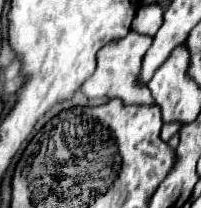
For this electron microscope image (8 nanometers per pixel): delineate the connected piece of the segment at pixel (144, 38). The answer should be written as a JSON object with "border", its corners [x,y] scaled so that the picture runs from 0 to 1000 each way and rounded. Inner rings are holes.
{"border":[[[647,149],[607,188],[547,197],[527,226],[507,226],[488,245],[488,322],[478,322],[468,361],[408,409],[408,447],[448,476],[532,466],[537,476],[597,471],[617,495],[766,495],[736,418],[687,409],[687,389],[677,389],[677,361],[697,341],[697,303],[706,303],[726,236],[751,212],[756,178],[746,168],[697,168],[677,149]],[[597,332],[607,332],[607,351],[597,351]]]}

